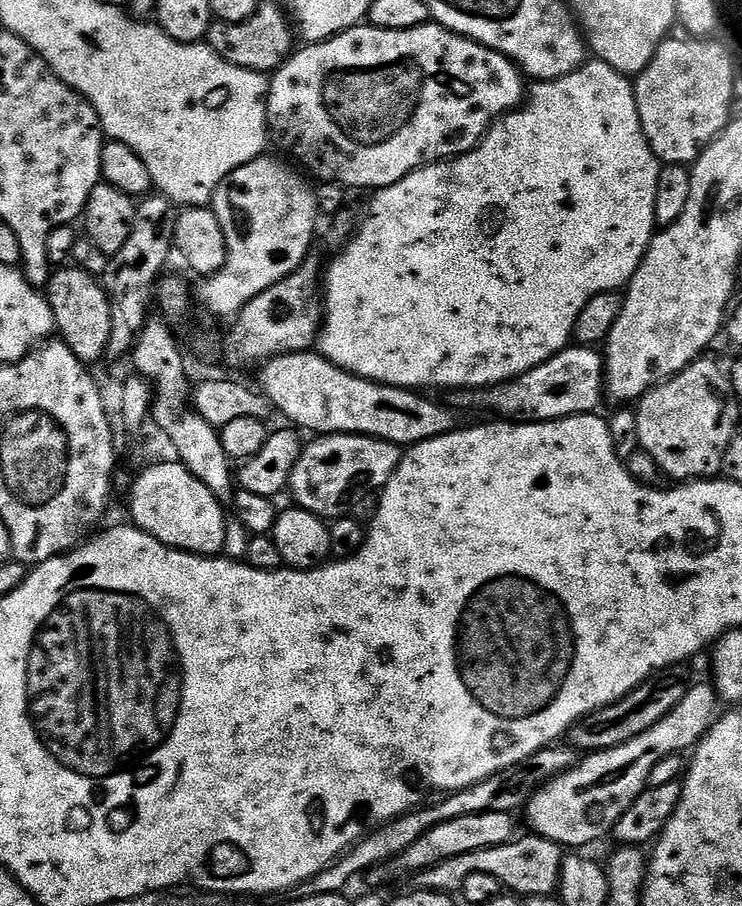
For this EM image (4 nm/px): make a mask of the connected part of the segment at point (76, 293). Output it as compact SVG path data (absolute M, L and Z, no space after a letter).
M60 266L48 277L46 295L56 319L56 332L64 345L85 366L93 366L100 359L103 361L110 342L112 325L112 304L108 301L103 283L80 267Z

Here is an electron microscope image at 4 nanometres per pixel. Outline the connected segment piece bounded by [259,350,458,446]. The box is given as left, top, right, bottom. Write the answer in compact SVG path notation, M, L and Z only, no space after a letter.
M309 350L306 352L291 352L285 356L275 356L273 360L267 361L259 369L260 372L260 384L259 387L262 389L263 395L266 397L269 405L273 409L276 408L285 416L287 423L289 425L295 426L297 429L303 430L308 434L347 434L350 436L373 436L375 440L385 440L391 444L399 444L401 446L411 446L413 444L420 444L423 440L429 440L435 436L441 436L441 434L450 434L451 432L456 431L458 427L458 421L456 421L457 413L453 411L451 407L443 408L440 404L435 404L432 400L427 400L427 395L421 394L416 390L409 390L407 388L395 388L389 384L376 384L373 380L364 380L360 376L352 376L346 370L342 370L338 366L334 366L328 359L320 355L319 351Z

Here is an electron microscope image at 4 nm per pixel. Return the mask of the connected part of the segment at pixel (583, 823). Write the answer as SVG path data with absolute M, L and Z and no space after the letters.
M693 683L682 702L678 702L678 706L674 706L674 710L670 710L662 722L654 722L650 730L613 748L588 752L585 760L583 757L561 776L555 776L528 799L526 813L532 823L531 831L568 850L580 850L583 844L592 844L603 836L607 837L618 818L626 814L634 798L638 798L638 794L649 787L656 763L675 752L687 753L700 743L713 723L712 711L716 704L718 697L711 683Z

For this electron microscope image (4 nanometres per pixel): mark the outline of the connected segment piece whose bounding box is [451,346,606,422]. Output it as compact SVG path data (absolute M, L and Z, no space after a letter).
M569 346L562 349L556 356L551 356L546 362L542 362L534 370L526 374L516 376L501 384L492 384L488 388L479 390L456 390L451 393L451 403L457 409L481 408L484 412L493 412L496 418L527 418L532 422L545 420L561 420L567 416L586 416L597 411L596 408L606 396L604 382L604 357L592 346Z

